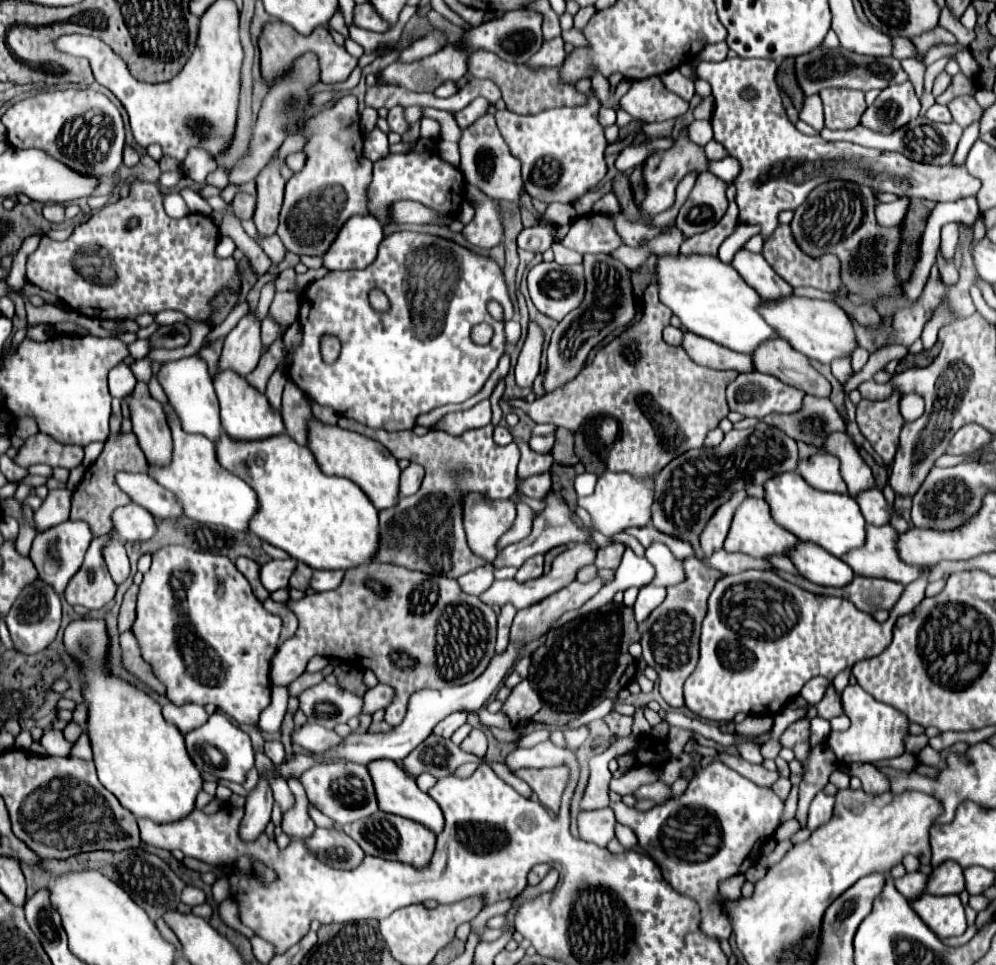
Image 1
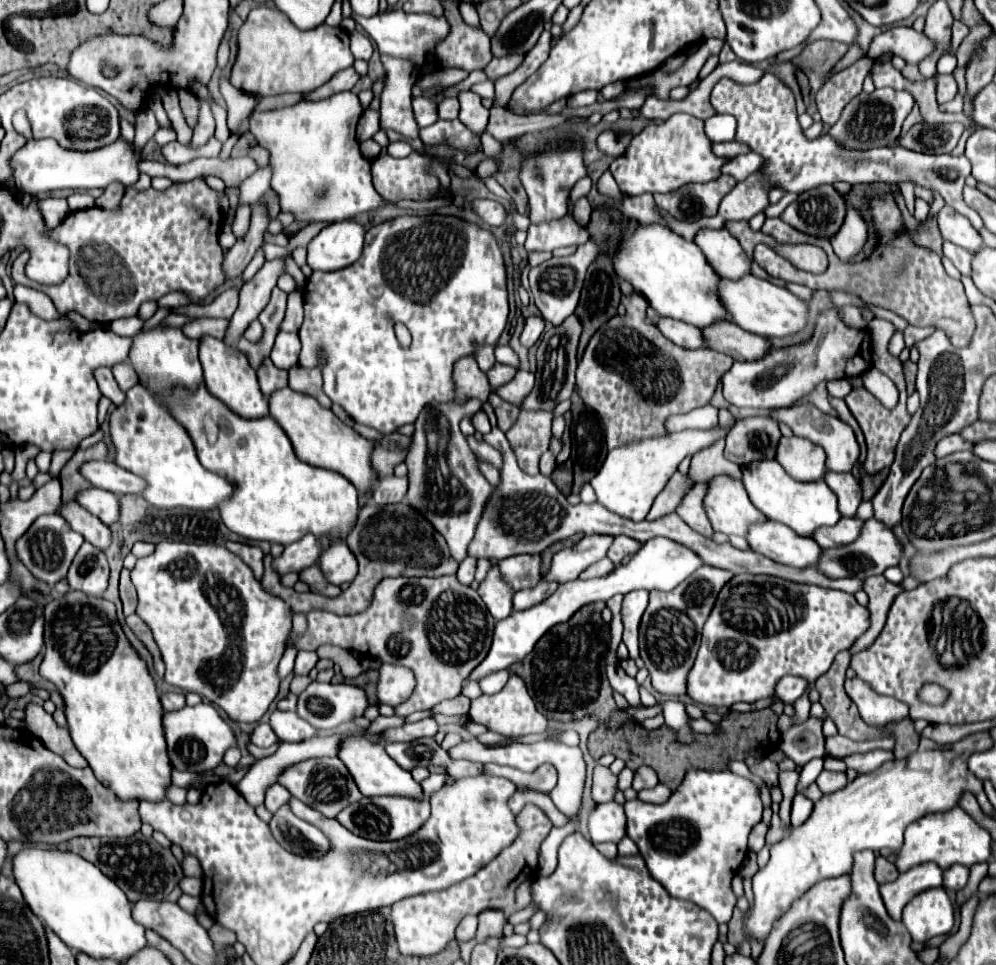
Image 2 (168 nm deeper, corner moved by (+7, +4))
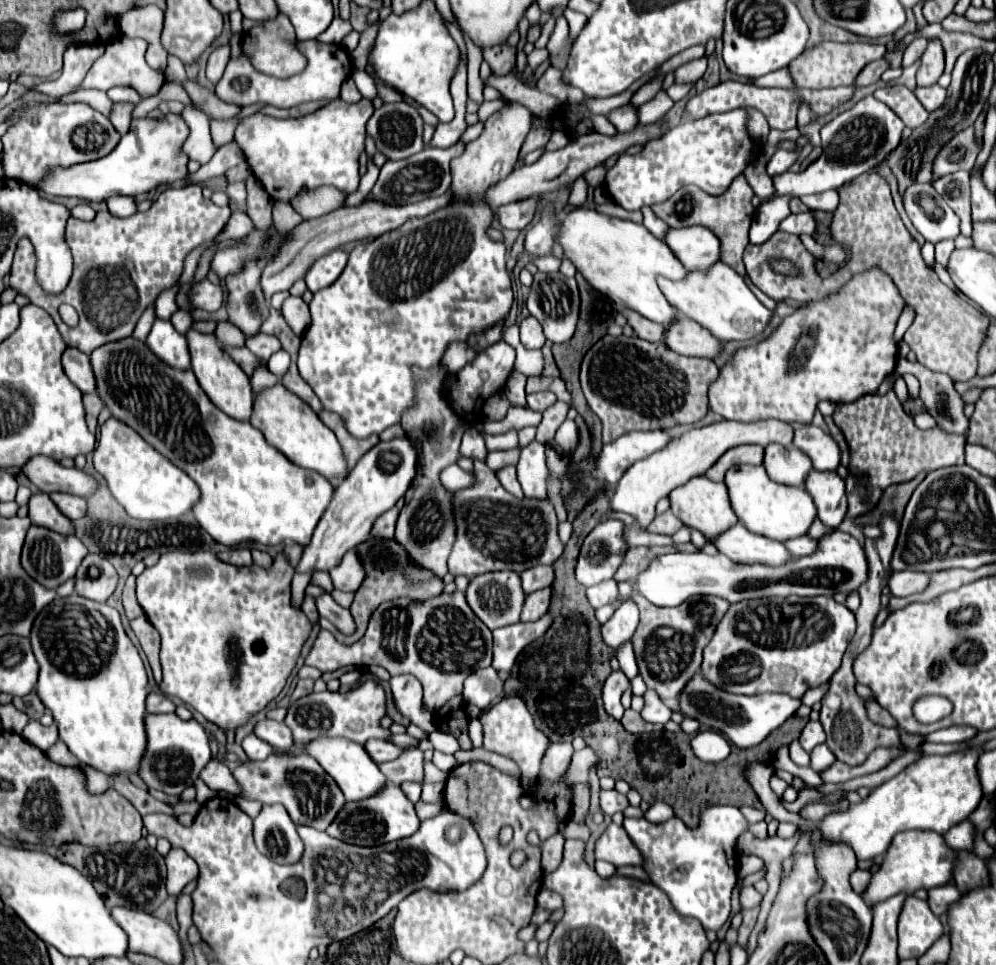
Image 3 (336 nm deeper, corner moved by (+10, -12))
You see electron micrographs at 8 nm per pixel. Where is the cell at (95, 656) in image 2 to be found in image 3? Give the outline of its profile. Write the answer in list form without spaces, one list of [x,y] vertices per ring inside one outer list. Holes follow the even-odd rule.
[[[84,596],[54,598],[40,610],[30,632],[32,652],[40,664],[40,678],[36,692],[46,708],[50,708],[60,730],[60,740],[84,764],[106,772],[136,772],[146,744],[144,732],[144,700],[148,696],[148,678],[140,654],[126,636],[120,612],[108,604],[88,600]]]

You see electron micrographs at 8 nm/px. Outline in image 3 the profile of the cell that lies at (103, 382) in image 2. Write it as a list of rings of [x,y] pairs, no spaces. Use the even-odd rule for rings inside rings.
[[[66,348],[62,354],[62,368],[66,376],[82,390],[82,392],[96,392],[92,368],[88,364],[88,356],[76,348]]]

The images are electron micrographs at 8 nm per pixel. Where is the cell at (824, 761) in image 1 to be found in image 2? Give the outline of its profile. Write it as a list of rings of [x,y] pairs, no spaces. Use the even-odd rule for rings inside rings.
[[[809,718],[807,722],[789,728],[781,736],[781,750],[795,764],[807,764],[813,758],[825,758],[825,736],[821,732],[821,724],[821,720]]]

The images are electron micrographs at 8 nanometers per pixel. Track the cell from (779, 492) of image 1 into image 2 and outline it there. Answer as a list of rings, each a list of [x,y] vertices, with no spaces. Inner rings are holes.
[[[759,460],[755,464],[747,464],[747,468],[743,468],[743,484],[757,510],[761,510],[769,520],[793,528],[801,536],[813,536],[815,530],[823,526],[835,526],[841,520],[837,496],[823,480],[797,482],[777,460]]]

